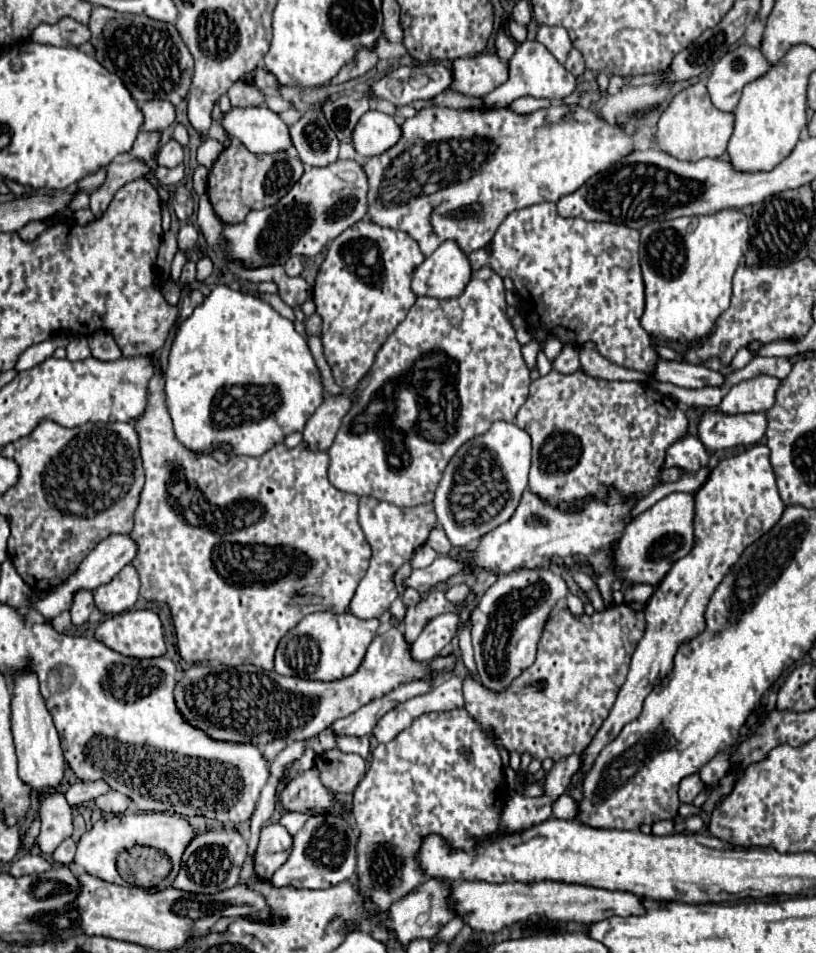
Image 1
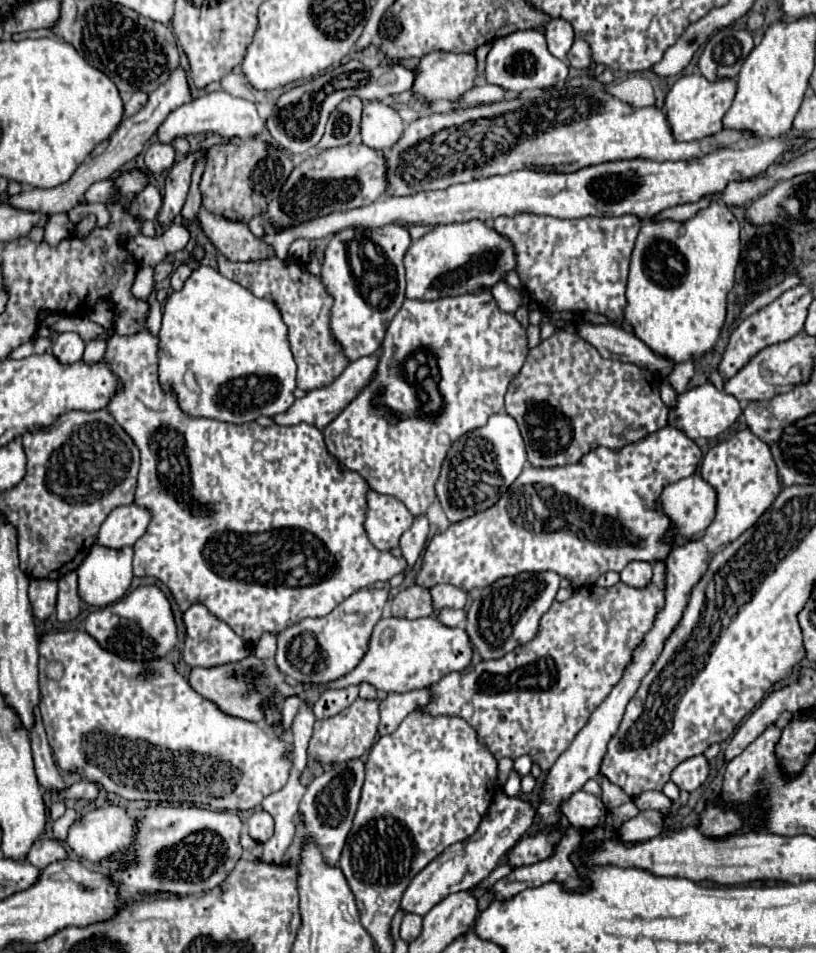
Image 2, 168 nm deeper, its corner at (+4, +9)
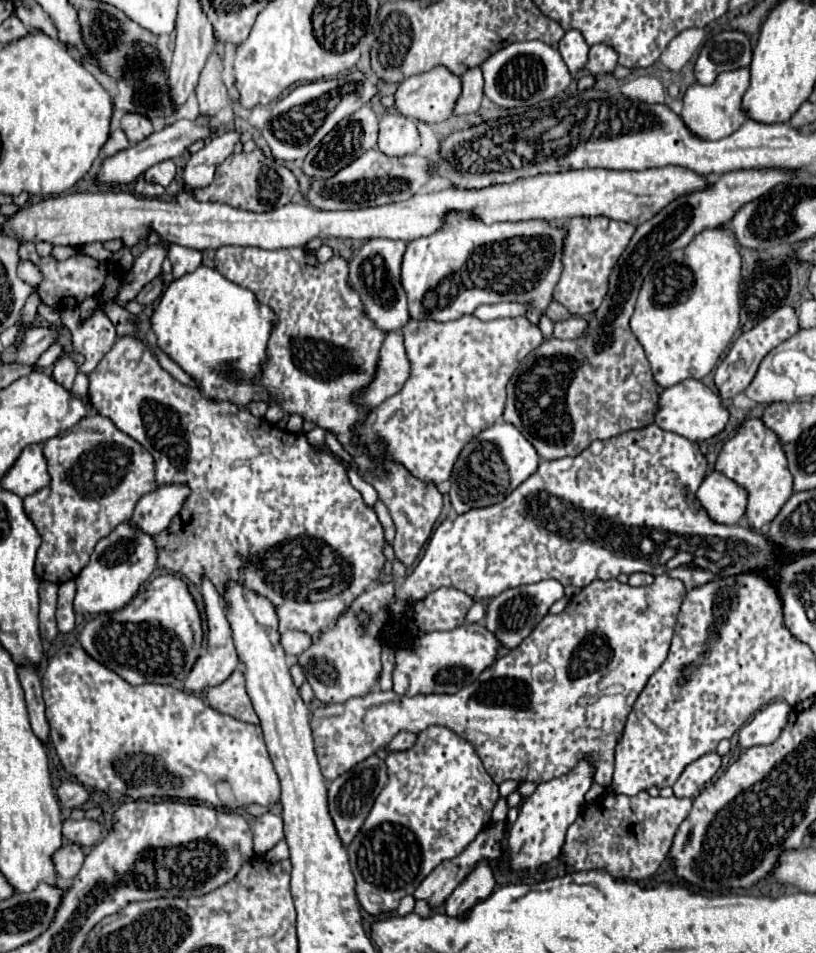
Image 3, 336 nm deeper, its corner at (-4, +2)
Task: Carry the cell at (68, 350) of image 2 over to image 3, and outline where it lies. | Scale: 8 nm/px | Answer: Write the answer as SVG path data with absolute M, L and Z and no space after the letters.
M70 351L70 353L64 353L64 355L54 363L54 369L52 369L54 379L56 379L60 385L64 385L66 389L72 387L76 373L78 373L78 363L74 361L74 353L72 353L72 351Z

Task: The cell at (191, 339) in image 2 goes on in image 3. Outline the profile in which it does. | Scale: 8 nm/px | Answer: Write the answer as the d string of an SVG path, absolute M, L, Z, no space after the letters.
M200 265L194 273L174 279L164 289L162 299L152 315L152 329L156 333L158 347L196 381L196 387L206 399L216 399L216 401L224 399L224 401L234 403L236 407L246 409L252 401L258 401L258 403L276 401L270 395L270 391L266 391L266 387L256 383L256 377L260 375L262 365L268 359L266 347L268 347L270 331L274 329L274 319L276 319L274 311L258 303L252 291L228 281L216 269Z

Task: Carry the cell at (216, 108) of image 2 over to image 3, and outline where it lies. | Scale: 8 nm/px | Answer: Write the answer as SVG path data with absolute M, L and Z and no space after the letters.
M198 115L196 119L176 119L174 123L166 125L164 129L152 133L150 137L146 137L144 141L136 143L134 147L126 149L126 151L120 151L116 153L114 157L106 159L96 175L96 179L104 185L124 185L124 183L132 183L136 181L142 173L146 173L146 169L150 169L154 163L160 163L160 161L166 161L166 159L174 159L174 157L180 157L194 141L202 139L210 139L212 133L216 131L212 125L210 125L212 117L210 115Z

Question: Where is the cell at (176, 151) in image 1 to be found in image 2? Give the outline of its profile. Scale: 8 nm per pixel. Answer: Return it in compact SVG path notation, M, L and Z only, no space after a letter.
M150 142L144 152L146 170L152 174L166 172L174 164L174 148L170 144L154 144Z

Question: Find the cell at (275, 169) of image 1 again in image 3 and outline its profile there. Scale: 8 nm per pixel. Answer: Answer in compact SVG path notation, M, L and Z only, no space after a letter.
M254 149L252 153L240 153L230 155L218 169L214 183L206 189L194 191L194 197L198 201L216 201L226 203L236 209L244 211L270 211L274 207L284 207L294 199L298 191L298 179L296 175L278 159L268 159L260 149Z

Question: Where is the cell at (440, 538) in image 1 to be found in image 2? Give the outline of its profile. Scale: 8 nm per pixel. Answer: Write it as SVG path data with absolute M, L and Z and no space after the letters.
M490 290L480 292L478 296L454 296L454 298L442 298L442 300L434 300L434 302L422 302L422 300L404 300L400 312L394 316L394 320L388 326L388 332L384 336L382 342L382 358L378 364L378 372L374 374L374 380L324 428L324 438L326 438L326 446L330 450L330 454L348 470L358 472L360 476L364 476L364 480L370 484L372 490L380 492L380 494L390 494L398 500L402 500L406 504L406 508L418 516L418 514L426 514L428 506L432 504L432 500L436 498L436 490L434 484L440 476L440 466L450 450L450 446L454 444L454 440L458 440L460 436L464 436L466 432L480 428L486 424L490 414L502 412L504 410L504 394L506 388L510 384L510 380L514 378L514 374L518 374L518 368L522 368L524 360L526 360L526 352L528 352L528 338L526 338L526 328L514 318L514 314L506 314L502 310L498 310L496 302L490 296Z

